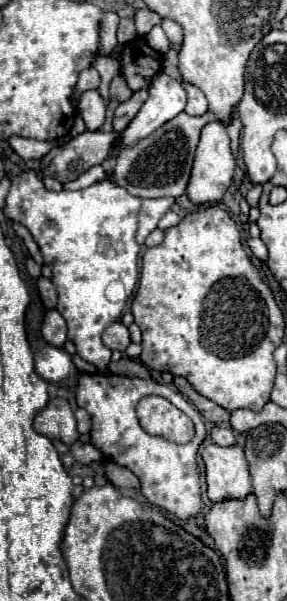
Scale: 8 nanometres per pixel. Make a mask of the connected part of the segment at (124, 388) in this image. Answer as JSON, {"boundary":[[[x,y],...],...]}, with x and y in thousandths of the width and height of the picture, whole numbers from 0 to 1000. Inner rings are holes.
{"boundary":[[[331,621],[331,624],[282,624],[268,644],[268,674],[289,677],[317,691],[317,737],[366,757],[366,764],[443,777],[463,784],[491,804],[491,824],[603,854],[617,864],[666,864],[686,860],[714,837],[700,830],[700,804],[693,804],[693,777],[686,777],[686,747],[714,730],[714,704],[700,687],[666,674],[617,647],[568,641],[540,631],[484,631],[484,627],[415,627],[387,621]],[[505,657],[561,657],[596,664],[610,677],[624,677],[666,700],[679,704],[679,727],[645,737],[596,737],[568,727],[526,727],[477,700],[470,677],[491,661]]]}

